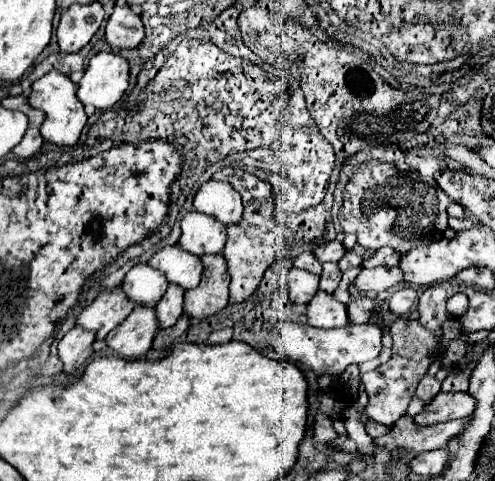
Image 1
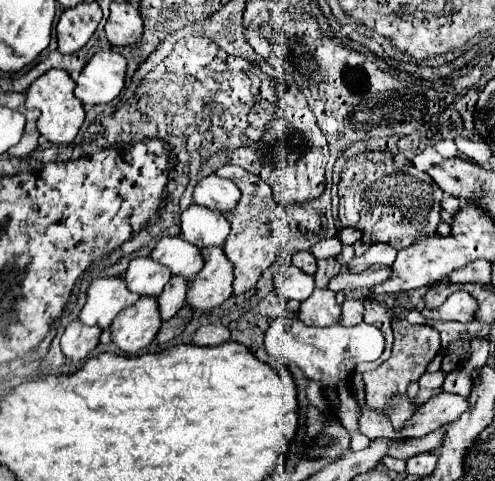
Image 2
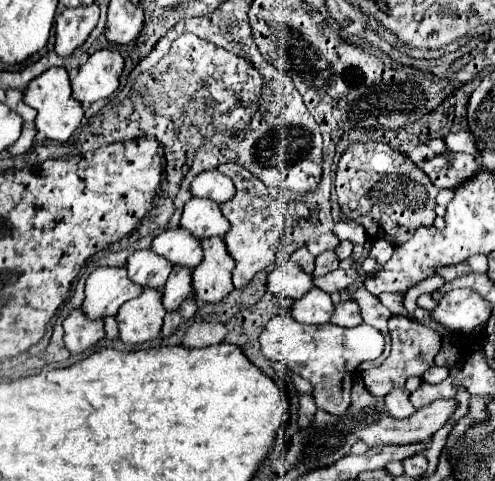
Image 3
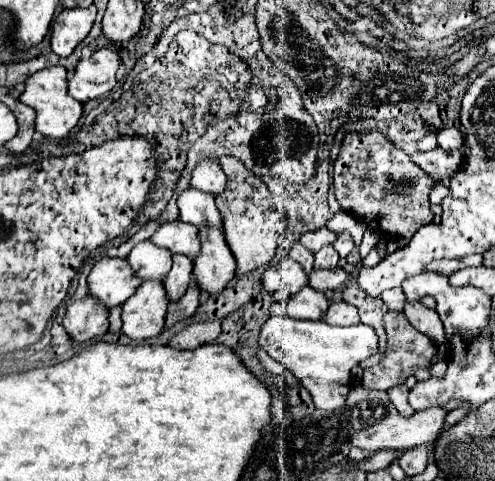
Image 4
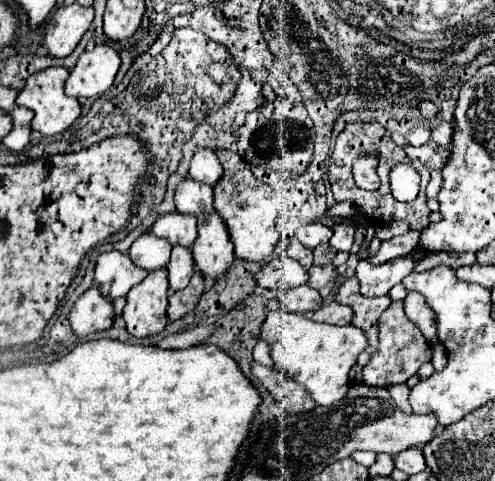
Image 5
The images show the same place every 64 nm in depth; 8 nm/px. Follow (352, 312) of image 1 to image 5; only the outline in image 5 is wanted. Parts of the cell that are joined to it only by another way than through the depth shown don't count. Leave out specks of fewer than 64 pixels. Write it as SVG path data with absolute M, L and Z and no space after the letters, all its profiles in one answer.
M332 302L328 306L318 308L316 312L308 312L308 316L310 316L310 320L316 320L316 322L334 324L334 326L348 326L352 320L352 308Z

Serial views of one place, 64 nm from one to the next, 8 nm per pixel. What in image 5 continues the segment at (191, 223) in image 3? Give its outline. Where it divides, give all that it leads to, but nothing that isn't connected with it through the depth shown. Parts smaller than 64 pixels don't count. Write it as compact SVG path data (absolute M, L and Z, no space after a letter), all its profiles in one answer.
M184 178L176 186L176 210L182 214L198 216L202 212L212 212L212 188L208 184L200 184L198 180Z

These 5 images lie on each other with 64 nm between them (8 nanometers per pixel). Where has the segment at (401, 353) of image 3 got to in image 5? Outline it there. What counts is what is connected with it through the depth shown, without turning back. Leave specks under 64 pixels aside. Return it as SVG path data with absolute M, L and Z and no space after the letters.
M402 300L392 302L378 320L378 350L370 356L368 366L364 366L364 384L388 388L392 384L404 384L410 376L418 372L424 362L430 362L432 350L420 328L404 314Z

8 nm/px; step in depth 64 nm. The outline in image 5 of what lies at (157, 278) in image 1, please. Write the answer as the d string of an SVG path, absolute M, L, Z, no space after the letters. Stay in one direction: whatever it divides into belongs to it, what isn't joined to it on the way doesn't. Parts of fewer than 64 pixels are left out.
M144 232L134 240L128 254L136 266L142 266L152 272L154 268L162 268L168 264L170 248L172 246L168 244L168 240L152 236L152 232Z

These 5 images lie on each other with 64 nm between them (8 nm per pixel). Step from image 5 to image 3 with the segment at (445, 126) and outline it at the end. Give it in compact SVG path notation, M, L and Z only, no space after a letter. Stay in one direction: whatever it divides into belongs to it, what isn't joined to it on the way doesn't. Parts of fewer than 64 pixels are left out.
M448 132L442 136L444 144L448 150L452 152L468 152L468 154L476 154L476 146L474 146L474 140L472 140L472 134L470 132Z

